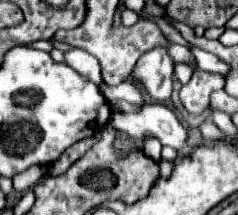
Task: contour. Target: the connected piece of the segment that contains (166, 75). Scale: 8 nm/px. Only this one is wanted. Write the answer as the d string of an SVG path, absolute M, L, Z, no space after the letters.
M153 49L145 53L133 67L131 73L143 87L143 91L157 103L165 103L173 89L173 61L165 49Z

